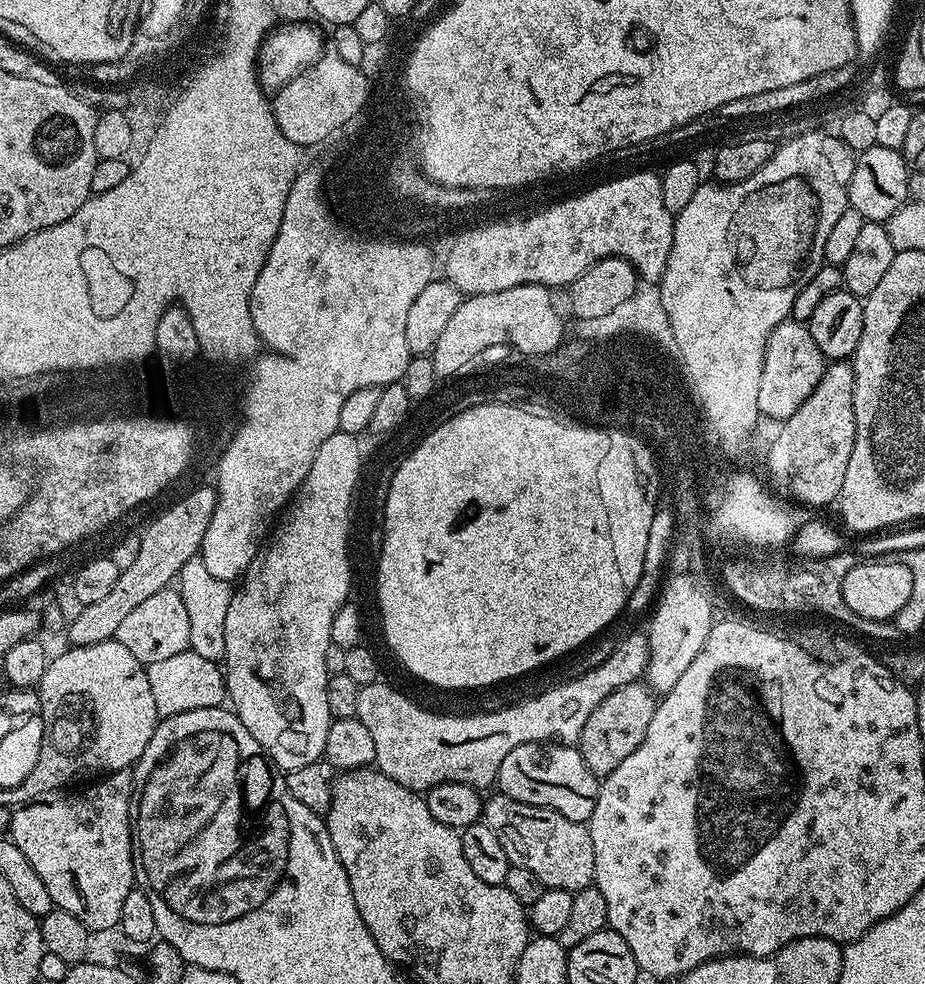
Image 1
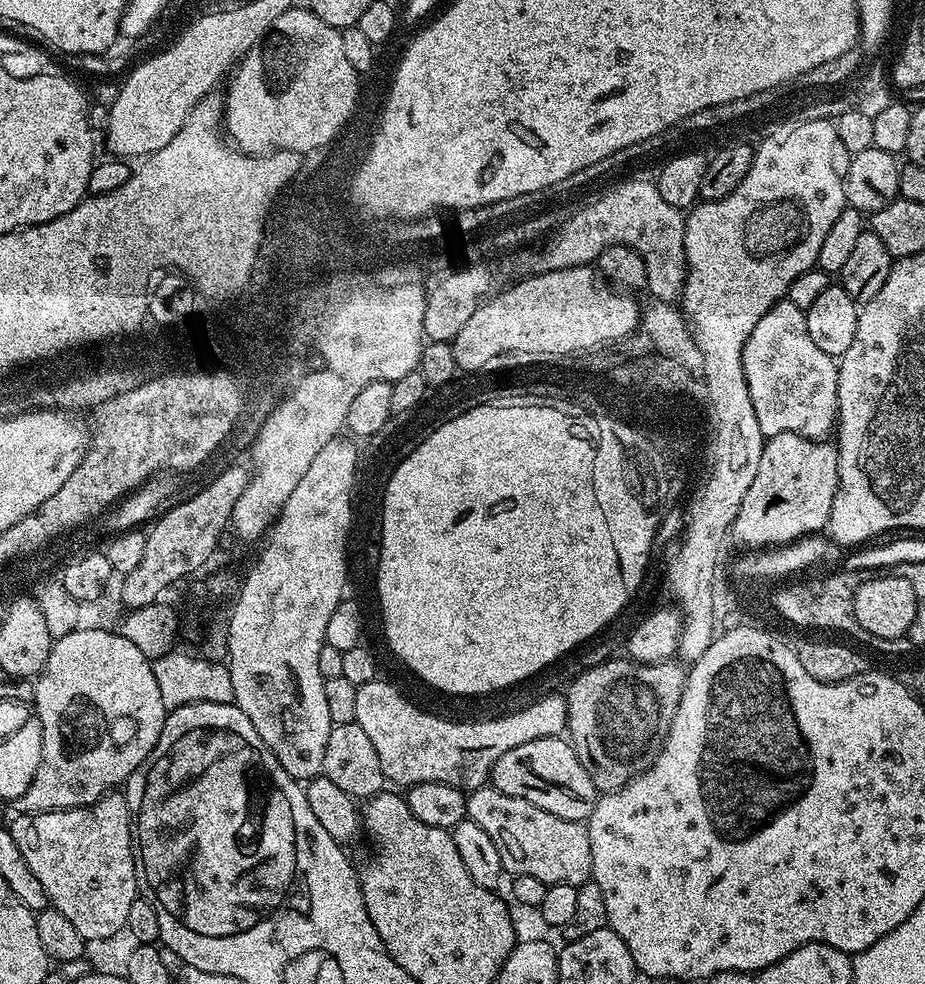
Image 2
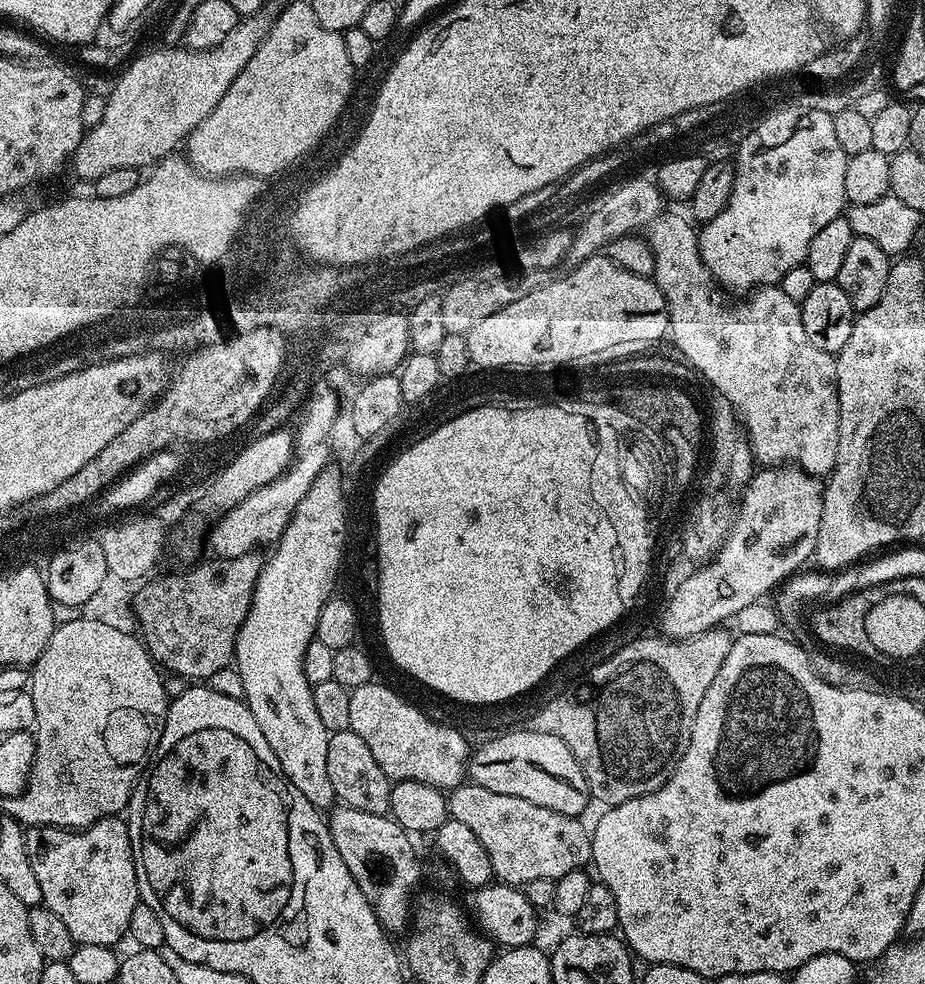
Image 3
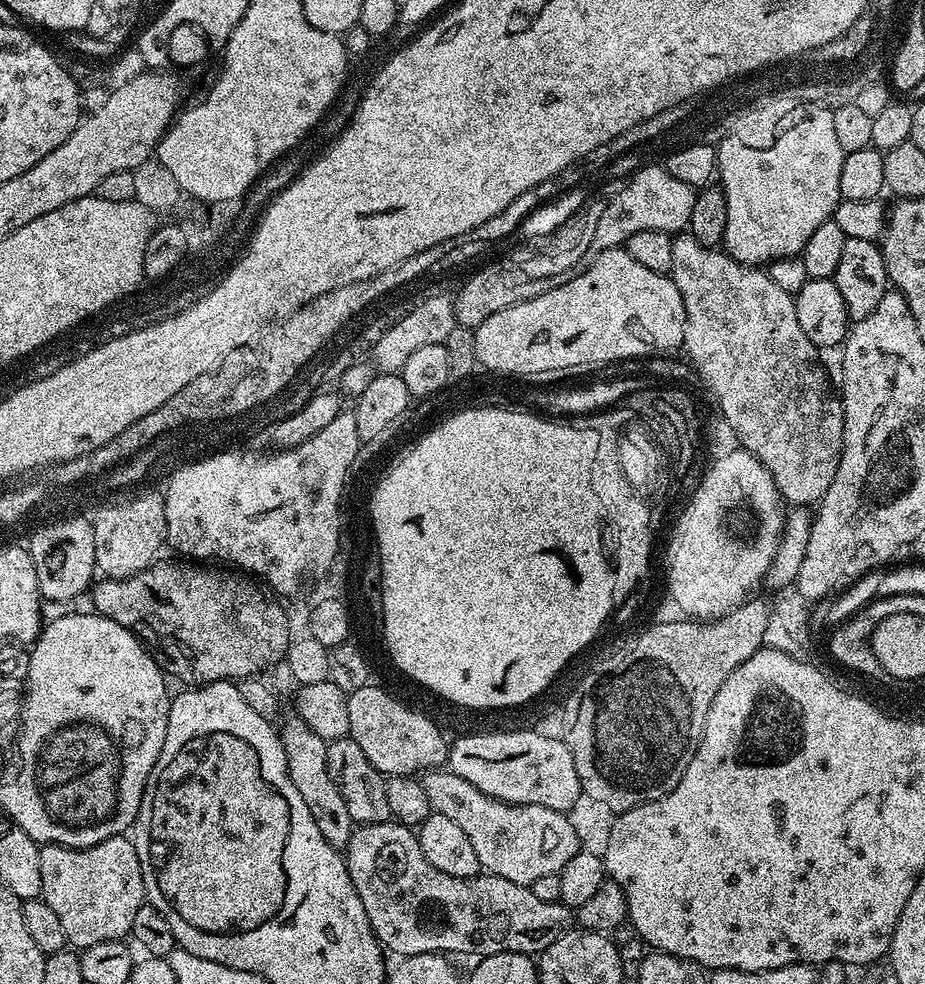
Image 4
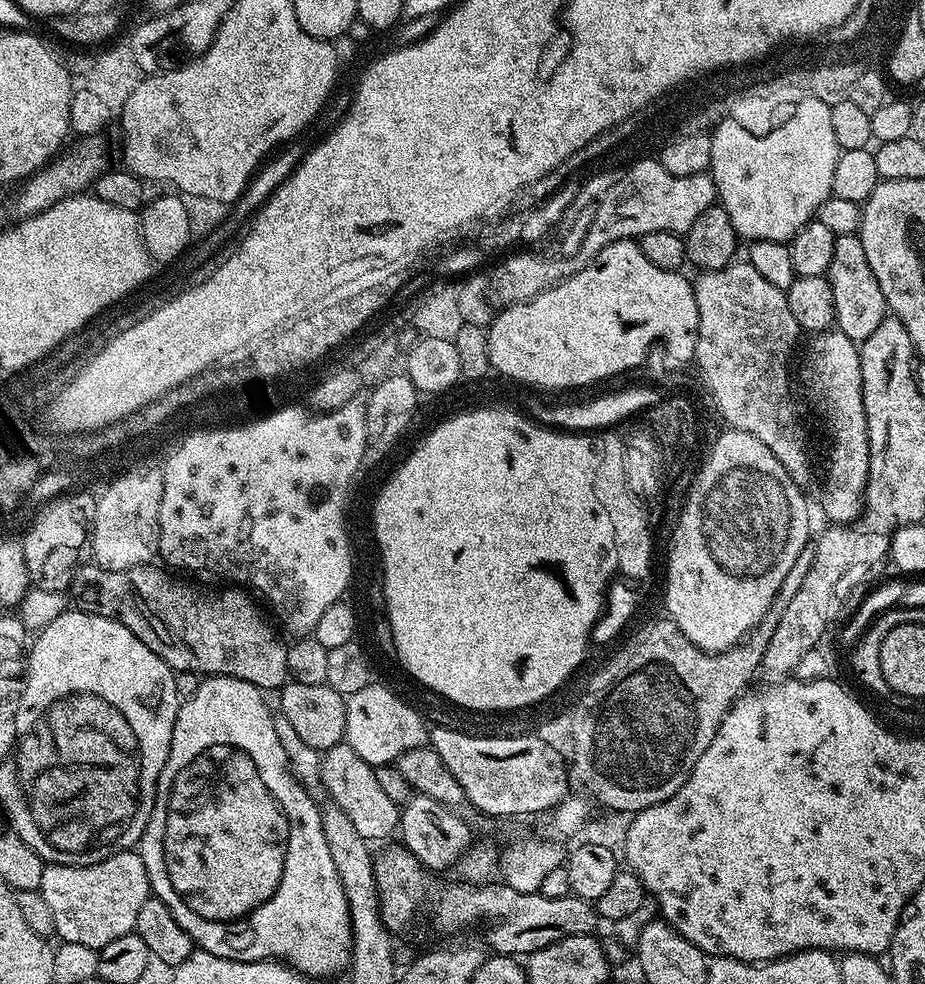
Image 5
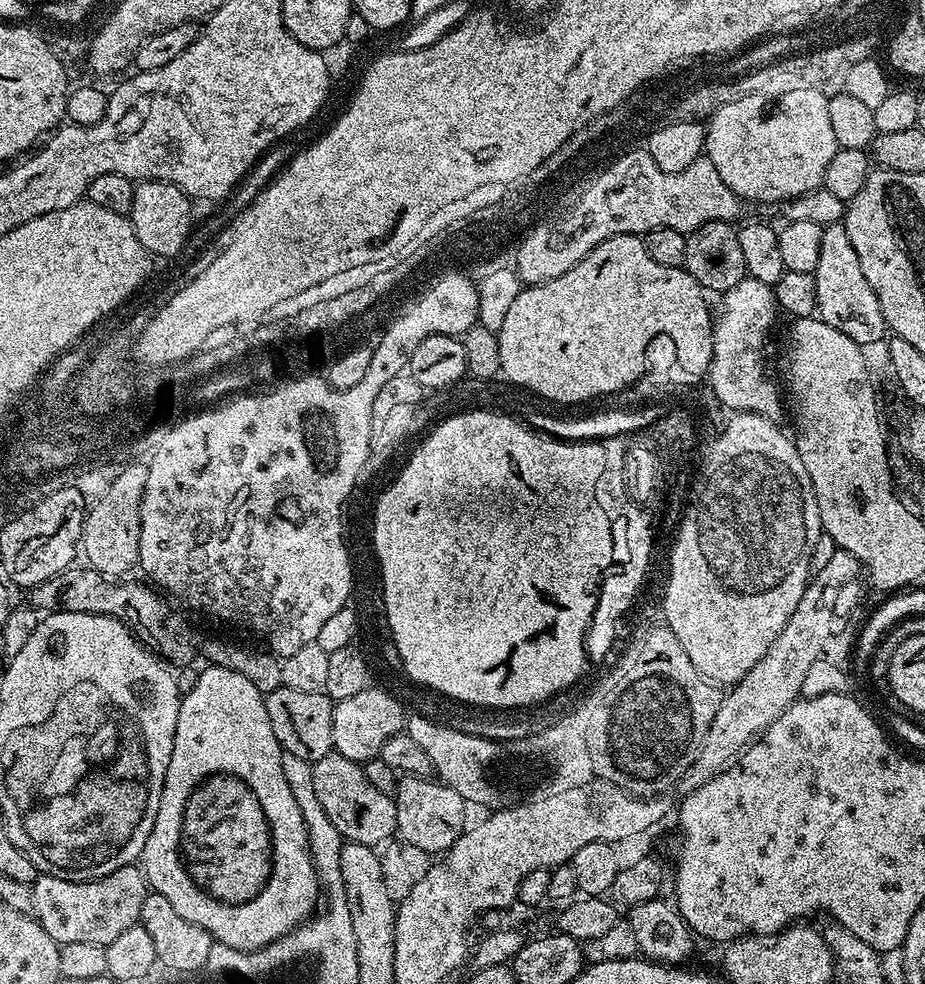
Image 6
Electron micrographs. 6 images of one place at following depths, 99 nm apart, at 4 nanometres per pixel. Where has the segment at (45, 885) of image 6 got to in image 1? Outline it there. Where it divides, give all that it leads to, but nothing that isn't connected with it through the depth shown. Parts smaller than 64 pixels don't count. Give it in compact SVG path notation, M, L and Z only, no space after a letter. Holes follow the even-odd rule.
M131 771L107 773L97 784L92 784L89 788L84 788L81 792L72 792L69 796L60 796L57 800L53 798L36 798L31 802L24 802L21 808L13 807L11 809L12 821L8 824L8 832L10 839L18 846L18 850L22 850L22 854L26 854L26 859L30 862L30 866L34 866L34 871L42 877L42 883L46 885L46 890L50 890L50 898L55 907L66 910L70 914L74 914L74 918L78 918L78 922L82 922L93 933L104 932L107 928L115 929L120 922L122 914L122 902L126 902L126 894L130 894L134 890L134 877L132 875L132 822L128 814L128 806L132 799L132 774Z

